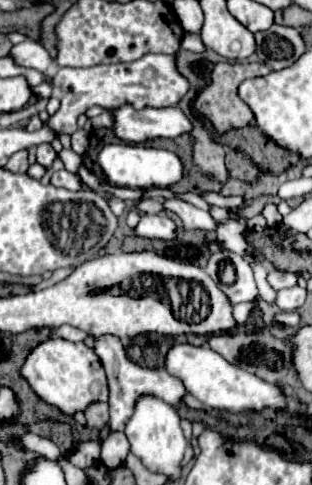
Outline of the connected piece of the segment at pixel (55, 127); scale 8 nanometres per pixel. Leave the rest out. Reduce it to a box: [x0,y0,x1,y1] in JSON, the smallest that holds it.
[43,55,189,137]

